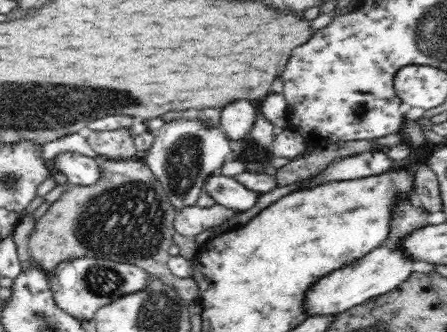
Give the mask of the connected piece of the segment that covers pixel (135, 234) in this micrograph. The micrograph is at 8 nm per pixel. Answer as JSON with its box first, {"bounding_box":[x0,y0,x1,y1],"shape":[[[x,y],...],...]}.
{"bounding_box":[28,157,200,302],"shape":[[[140,157],[128,159],[99,159],[98,171],[100,178],[88,186],[70,185],[62,192],[41,217],[34,221],[34,230],[28,238],[30,258],[32,258],[47,273],[52,274],[62,261],[78,257],[96,257],[116,262],[133,264],[142,268],[150,275],[160,277],[166,283],[172,283],[178,295],[185,302],[197,301],[200,298],[200,287],[193,277],[184,280],[175,277],[168,268],[167,260],[171,257],[170,247],[174,243],[173,223],[177,215],[172,208],[166,191],[154,177],[154,174]]]}

